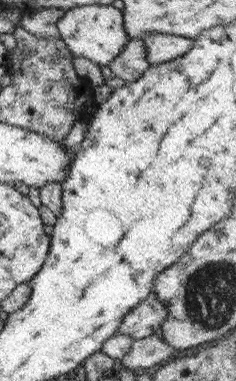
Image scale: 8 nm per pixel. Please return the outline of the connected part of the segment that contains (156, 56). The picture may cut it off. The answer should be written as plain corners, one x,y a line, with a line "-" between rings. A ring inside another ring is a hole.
148,33
142,40
146,45
146,56
150,65
177,59
185,55
194,44
192,39
165,33

